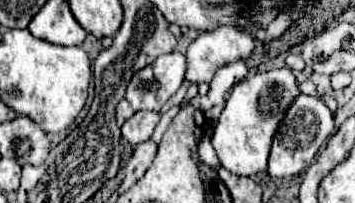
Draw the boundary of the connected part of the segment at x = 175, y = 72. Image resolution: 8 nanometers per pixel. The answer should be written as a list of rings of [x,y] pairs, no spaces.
[[[173,50],[165,56],[159,56],[153,62],[153,76],[157,82],[157,96],[153,106],[135,106],[135,110],[159,110],[181,86],[183,78],[185,78],[185,68],[187,68],[187,60],[181,52]]]

